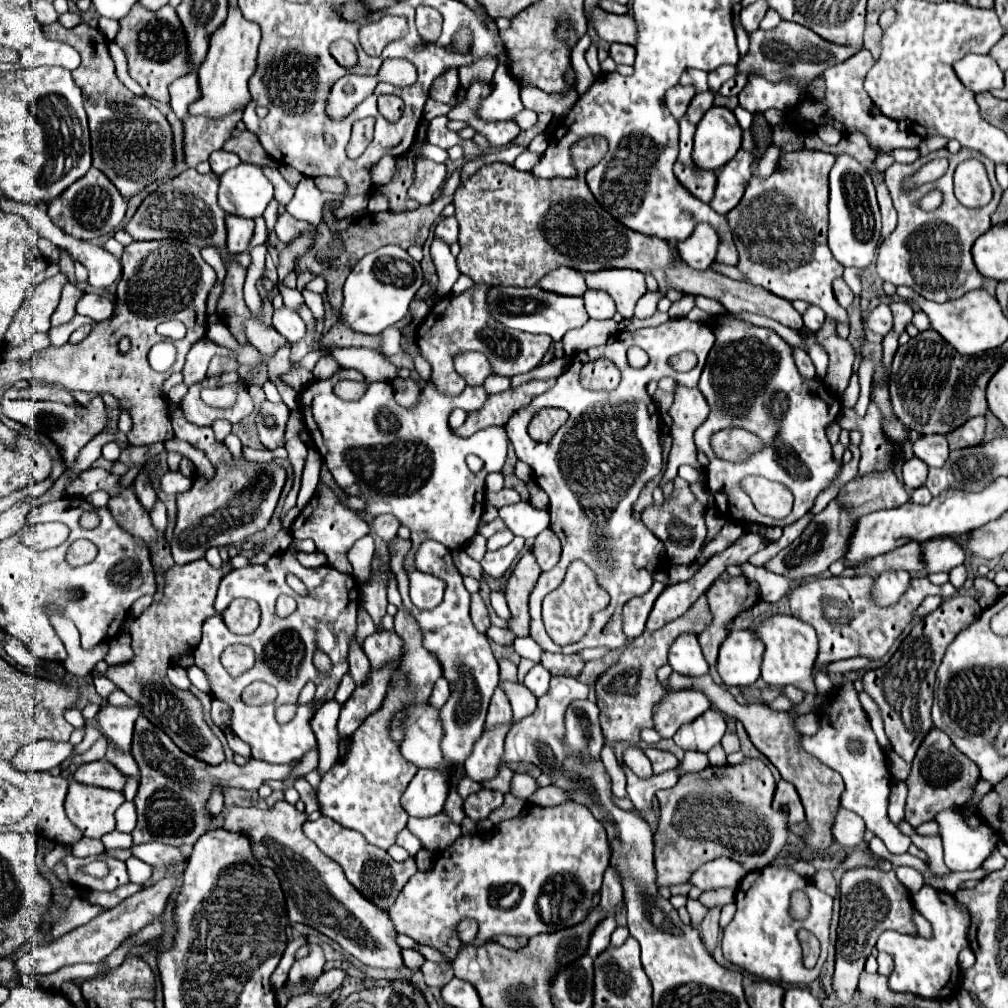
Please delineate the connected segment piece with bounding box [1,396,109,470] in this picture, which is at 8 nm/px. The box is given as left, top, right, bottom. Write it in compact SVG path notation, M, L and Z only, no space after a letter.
M95 396L87 406L79 406L79 404L71 406L71 404L61 404L61 402L39 402L39 400L3 400L1 412L7 418L11 418L23 426L29 426L33 432L41 432L47 438L51 438L59 448L59 454L65 462L65 470L69 470L73 466L73 462L79 456L79 450L93 436L97 436L99 432L105 430L107 420L109 420L107 408L105 408L101 396Z

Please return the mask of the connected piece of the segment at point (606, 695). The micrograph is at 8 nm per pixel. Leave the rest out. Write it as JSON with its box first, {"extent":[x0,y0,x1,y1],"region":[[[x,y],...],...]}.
{"extent":[595,594,713,744],"region":[[[701,594],[699,600],[677,620],[665,624],[663,628],[655,630],[653,634],[643,632],[639,638],[631,640],[627,650],[623,652],[621,660],[607,670],[607,674],[595,684],[597,706],[599,706],[599,720],[603,734],[609,740],[625,740],[631,744],[639,742],[641,728],[653,728],[653,706],[667,694],[667,690],[657,680],[657,668],[667,664],[667,652],[671,644],[683,632],[701,634],[705,626],[713,620],[707,604],[707,594]]]}

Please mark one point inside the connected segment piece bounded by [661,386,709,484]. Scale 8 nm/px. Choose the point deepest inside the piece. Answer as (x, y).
(690, 409)

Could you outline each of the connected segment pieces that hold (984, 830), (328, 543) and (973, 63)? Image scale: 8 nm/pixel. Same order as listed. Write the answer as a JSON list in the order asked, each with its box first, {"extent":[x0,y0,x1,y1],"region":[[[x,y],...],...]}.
[{"extent":[935,810,997,872],"region":[[[943,810],[935,816],[935,822],[939,824],[943,838],[945,864],[953,872],[969,872],[979,868],[997,848],[991,840],[993,828],[985,822],[977,828],[969,826],[959,810]]]},{"extent":[291,482,369,574],"region":[[[319,482],[315,488],[315,496],[309,500],[309,504],[301,510],[301,514],[295,518],[295,522],[291,524],[291,536],[295,538],[311,538],[317,544],[317,550],[323,552],[329,558],[329,564],[345,574],[351,574],[351,564],[347,560],[347,550],[363,536],[369,534],[369,526],[367,522],[361,518],[359,512],[349,510],[347,506],[343,506],[339,502],[339,498],[335,496],[335,492]]]},{"extent":[953,54,1003,94],"region":[[[967,54],[953,64],[953,70],[957,72],[957,78],[965,84],[965,88],[975,94],[1003,88],[1003,72],[989,54]]]}]

